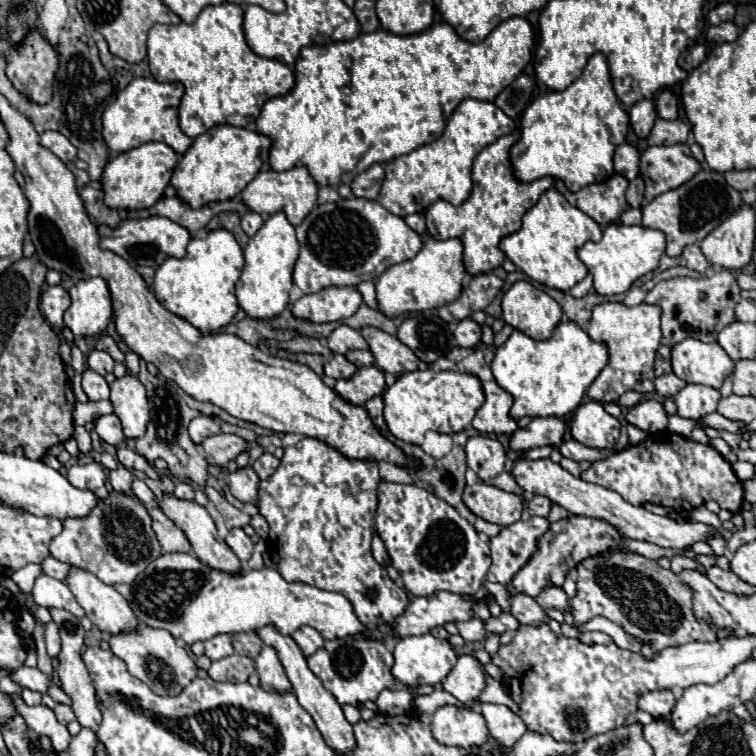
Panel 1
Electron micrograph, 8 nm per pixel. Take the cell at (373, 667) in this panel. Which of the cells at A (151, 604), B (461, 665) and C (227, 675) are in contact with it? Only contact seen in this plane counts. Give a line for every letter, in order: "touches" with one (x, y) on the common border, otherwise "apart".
A: touches (344, 637)
B: apart
C: apart

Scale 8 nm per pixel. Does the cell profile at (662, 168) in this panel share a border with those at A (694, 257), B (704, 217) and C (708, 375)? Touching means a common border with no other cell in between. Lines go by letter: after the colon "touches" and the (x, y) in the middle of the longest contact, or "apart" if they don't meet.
A: apart
B: touches (675, 188)
C: apart

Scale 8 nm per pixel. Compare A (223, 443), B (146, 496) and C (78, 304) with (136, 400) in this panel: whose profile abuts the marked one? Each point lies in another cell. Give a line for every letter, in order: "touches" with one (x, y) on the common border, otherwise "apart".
A: apart
B: apart
C: apart

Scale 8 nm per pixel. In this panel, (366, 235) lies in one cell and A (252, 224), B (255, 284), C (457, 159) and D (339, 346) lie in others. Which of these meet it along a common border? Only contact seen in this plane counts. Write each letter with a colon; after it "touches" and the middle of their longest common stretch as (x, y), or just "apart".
A: apart
B: touches (297, 255)
C: touches (388, 210)
D: apart

